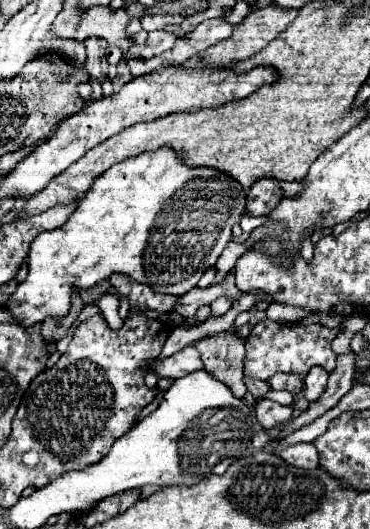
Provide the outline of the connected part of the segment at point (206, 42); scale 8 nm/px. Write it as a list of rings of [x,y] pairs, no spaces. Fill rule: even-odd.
[[[210,19],[202,21],[188,37],[182,37],[176,41],[176,45],[170,51],[164,51],[162,55],[156,55],[152,59],[140,61],[140,59],[130,59],[128,65],[132,67],[132,73],[136,77],[140,75],[150,75],[156,73],[160,67],[166,65],[180,65],[186,59],[202,53],[204,49],[216,45],[222,39],[228,39],[234,31],[234,25],[226,23],[224,19]]]

